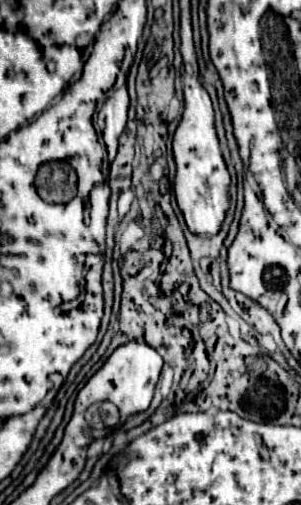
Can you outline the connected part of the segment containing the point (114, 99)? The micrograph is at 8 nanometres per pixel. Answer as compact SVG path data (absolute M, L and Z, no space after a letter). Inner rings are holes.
M119 88L119 92L115 90L103 104L101 132L123 132L127 124L127 108L129 108L129 96L125 94L125 88L123 90Z

